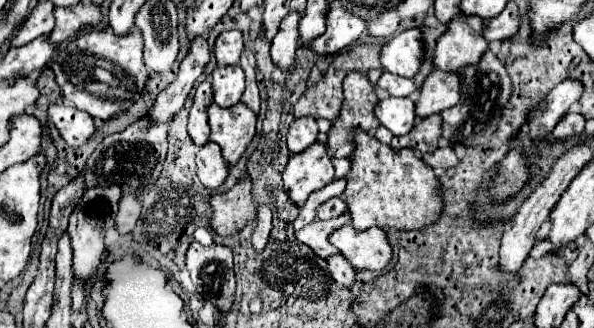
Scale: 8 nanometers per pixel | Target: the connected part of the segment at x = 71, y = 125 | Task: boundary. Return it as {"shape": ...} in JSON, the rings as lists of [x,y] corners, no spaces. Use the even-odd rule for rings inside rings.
{"shape":[[[52,104],[48,108],[48,116],[50,116],[50,122],[58,128],[60,136],[72,148],[84,146],[94,136],[94,132],[96,132],[94,120],[88,114],[72,108],[72,106]]]}

